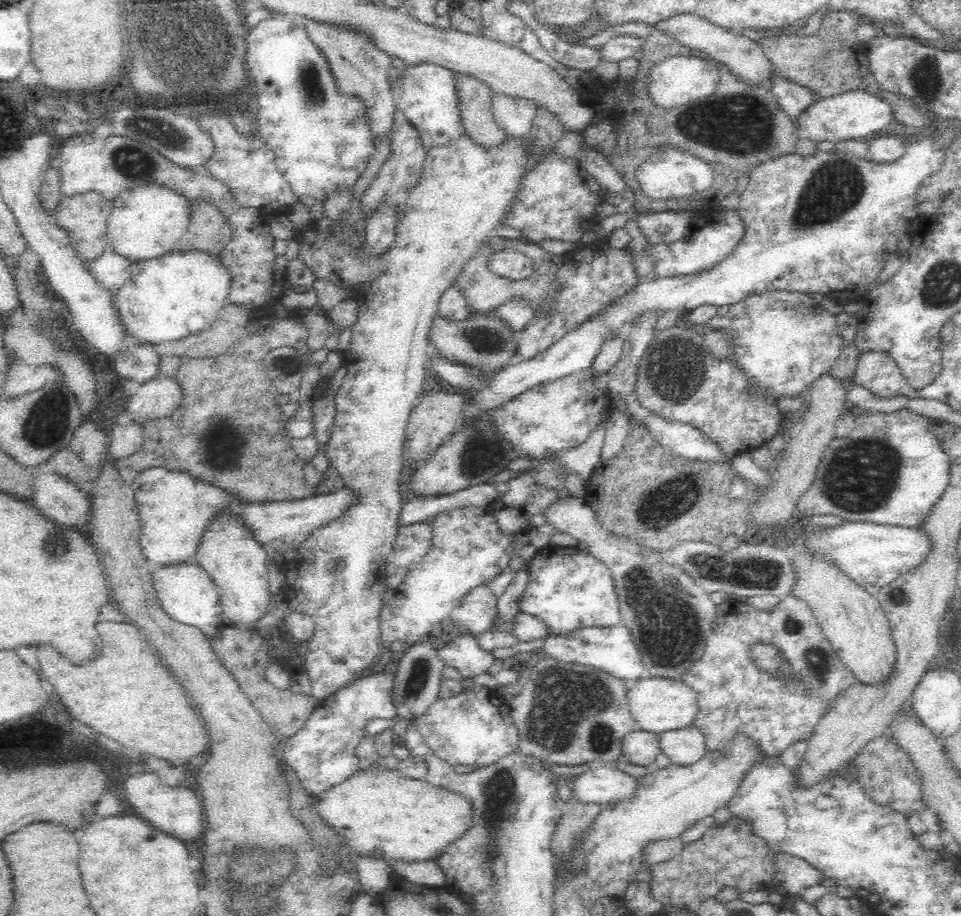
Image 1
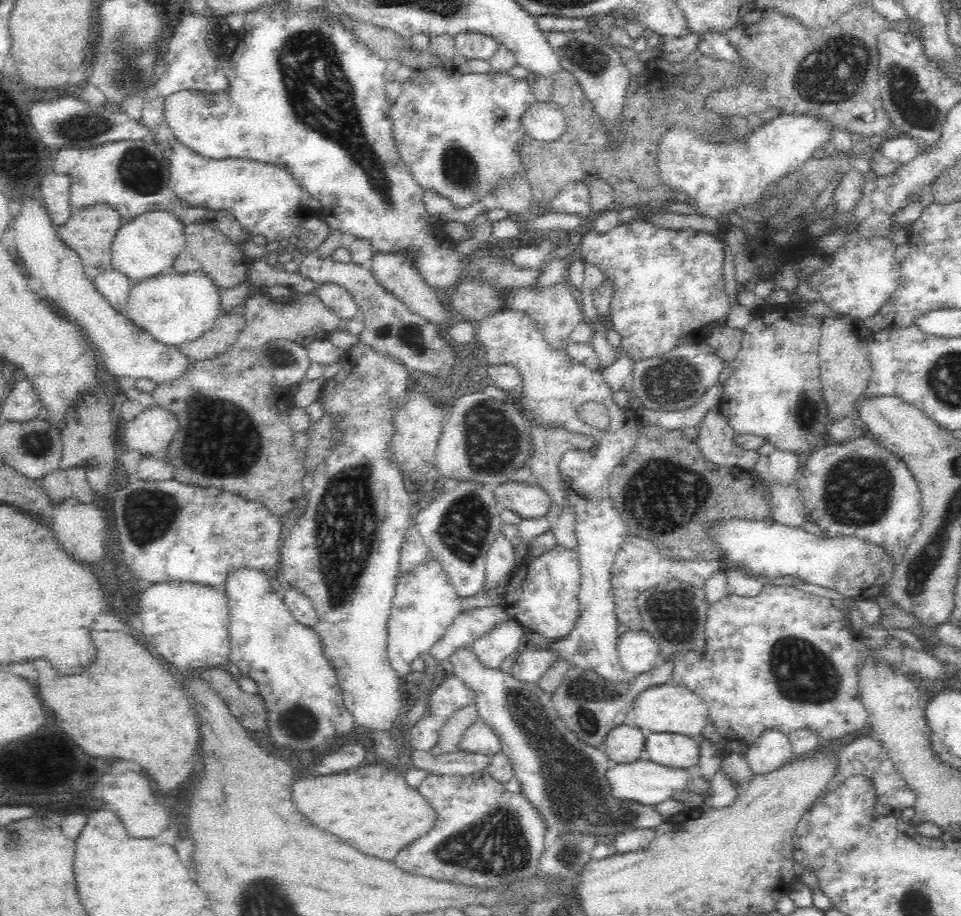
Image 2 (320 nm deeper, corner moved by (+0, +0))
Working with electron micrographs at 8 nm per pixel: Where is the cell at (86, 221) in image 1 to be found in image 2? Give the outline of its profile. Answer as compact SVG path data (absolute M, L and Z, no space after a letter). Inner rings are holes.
M98 203L72 209L70 218L64 224L56 224L55 231L80 255L85 274L94 280L102 270L111 267L111 244L120 225L120 215L116 210L110 205Z

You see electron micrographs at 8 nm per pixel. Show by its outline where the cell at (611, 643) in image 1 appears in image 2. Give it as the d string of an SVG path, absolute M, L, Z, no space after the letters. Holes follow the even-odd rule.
M632 628L616 642L617 661L628 677L655 669L659 664L656 643L644 630Z

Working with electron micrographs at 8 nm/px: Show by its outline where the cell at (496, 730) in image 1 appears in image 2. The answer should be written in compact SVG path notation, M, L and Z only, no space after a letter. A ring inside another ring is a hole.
M478 716L475 722L458 736L453 750L468 754L495 755L501 751L501 740L492 725Z

